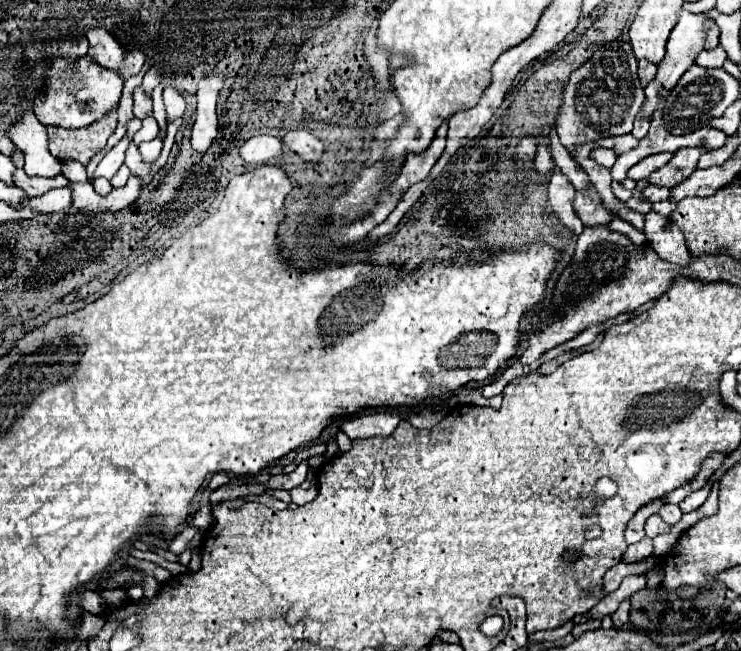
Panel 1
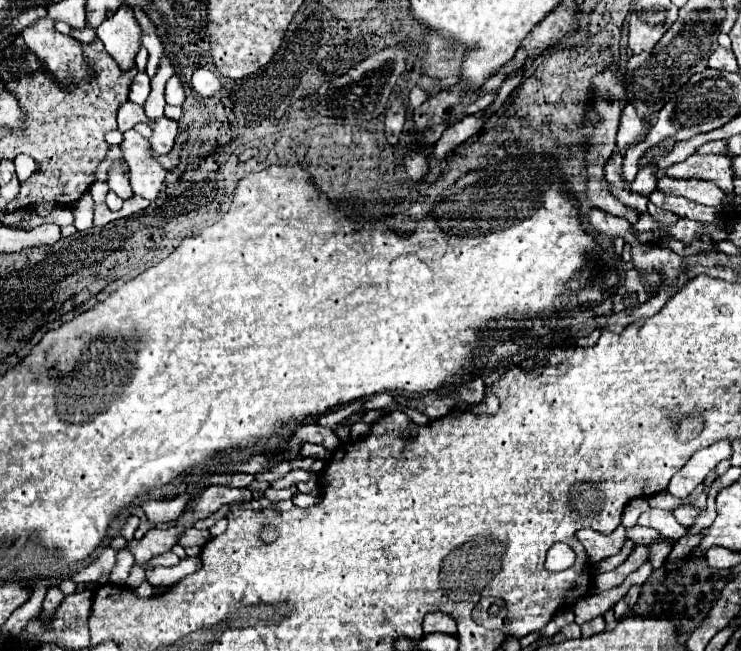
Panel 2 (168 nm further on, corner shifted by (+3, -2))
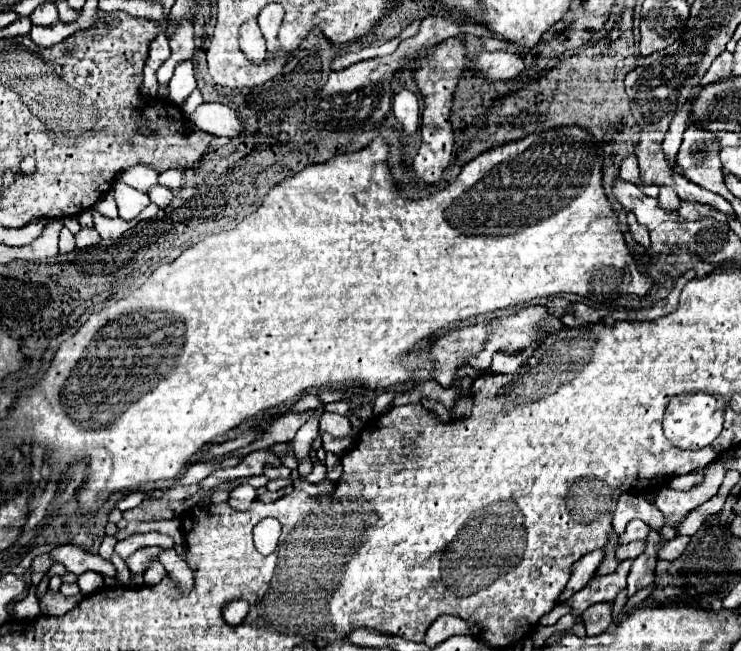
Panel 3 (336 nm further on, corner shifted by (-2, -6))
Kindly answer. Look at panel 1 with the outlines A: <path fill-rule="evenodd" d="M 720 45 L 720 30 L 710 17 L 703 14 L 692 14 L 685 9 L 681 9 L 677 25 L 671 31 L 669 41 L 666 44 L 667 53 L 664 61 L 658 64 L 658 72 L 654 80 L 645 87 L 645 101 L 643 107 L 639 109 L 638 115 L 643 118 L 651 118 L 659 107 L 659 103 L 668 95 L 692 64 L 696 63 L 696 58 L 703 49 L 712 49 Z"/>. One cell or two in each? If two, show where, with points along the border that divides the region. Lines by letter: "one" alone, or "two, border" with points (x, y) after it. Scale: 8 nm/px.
A: two, border (710, 22), (703, 27), (704, 48)

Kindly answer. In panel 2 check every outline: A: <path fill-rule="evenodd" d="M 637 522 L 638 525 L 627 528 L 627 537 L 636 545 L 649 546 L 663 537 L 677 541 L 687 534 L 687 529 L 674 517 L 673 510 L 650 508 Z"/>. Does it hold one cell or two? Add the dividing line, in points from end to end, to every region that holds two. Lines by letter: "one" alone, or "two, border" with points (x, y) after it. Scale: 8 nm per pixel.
A: two, border (638, 525), (654, 528), (662, 537)

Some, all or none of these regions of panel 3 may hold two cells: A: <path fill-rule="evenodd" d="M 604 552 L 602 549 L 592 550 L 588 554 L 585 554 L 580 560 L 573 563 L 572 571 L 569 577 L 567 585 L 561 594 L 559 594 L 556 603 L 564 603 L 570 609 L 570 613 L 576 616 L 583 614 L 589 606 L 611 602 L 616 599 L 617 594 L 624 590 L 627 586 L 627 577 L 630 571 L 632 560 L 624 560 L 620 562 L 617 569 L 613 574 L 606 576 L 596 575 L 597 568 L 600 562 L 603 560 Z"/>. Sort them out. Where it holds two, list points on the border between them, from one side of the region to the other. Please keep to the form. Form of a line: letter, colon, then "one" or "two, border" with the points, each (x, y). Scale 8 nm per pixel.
A: two, border (595, 575), (581, 589), (563, 602)

